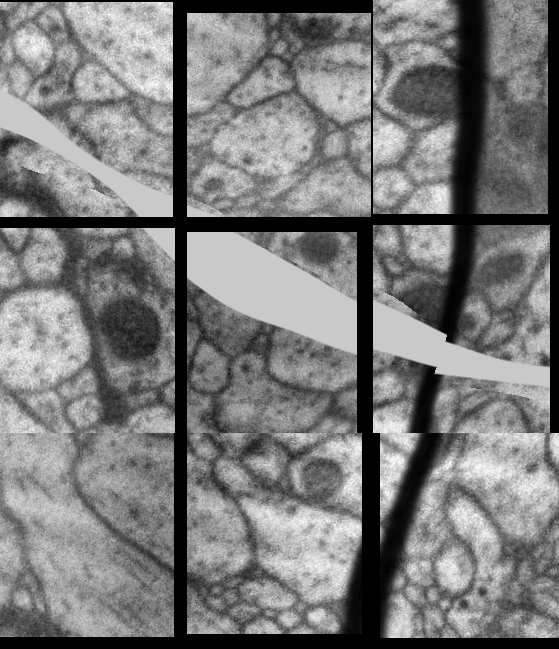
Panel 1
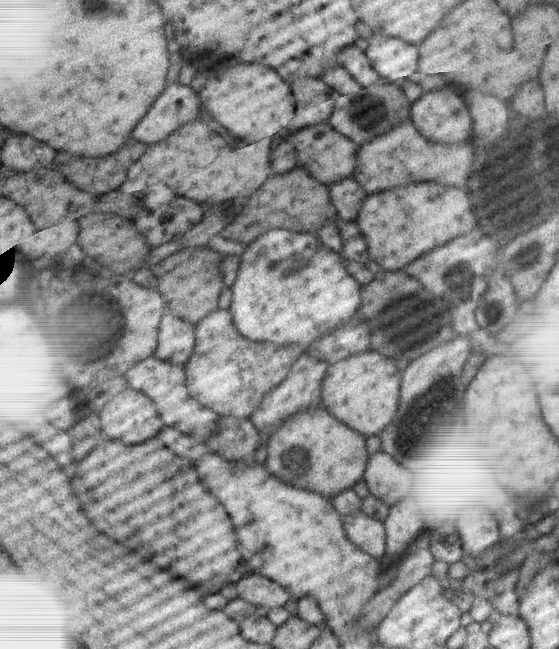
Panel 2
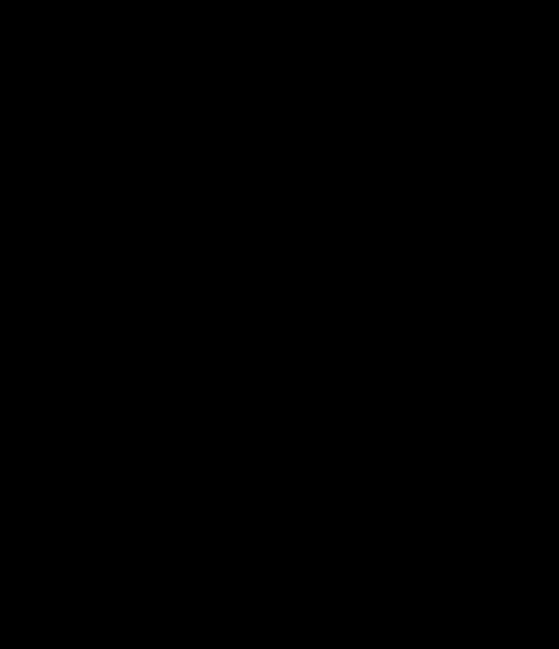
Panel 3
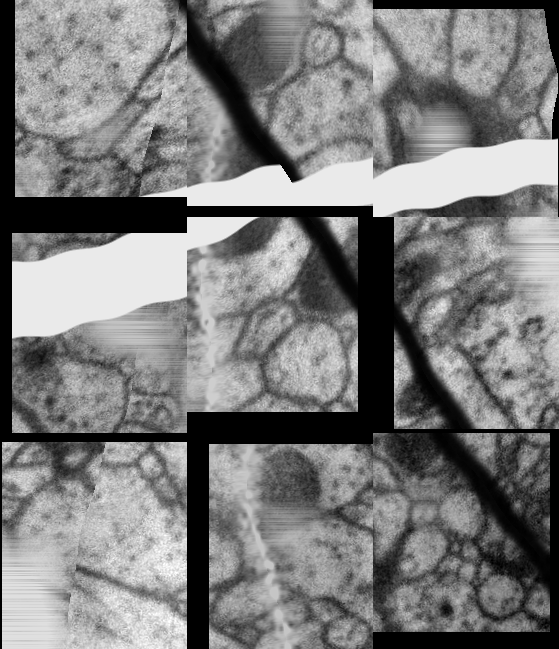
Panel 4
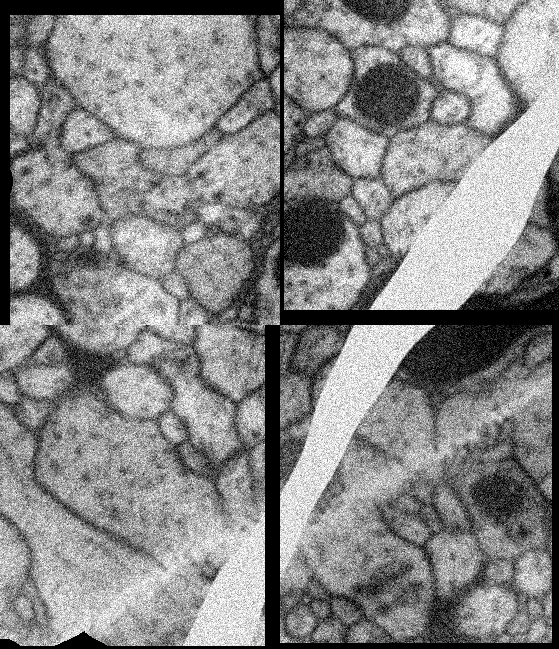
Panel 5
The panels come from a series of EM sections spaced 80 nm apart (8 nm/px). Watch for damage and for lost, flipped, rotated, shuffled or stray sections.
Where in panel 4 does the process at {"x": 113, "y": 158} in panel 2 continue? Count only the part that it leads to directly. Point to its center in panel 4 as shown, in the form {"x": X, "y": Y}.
{"x": 94, "y": 146}

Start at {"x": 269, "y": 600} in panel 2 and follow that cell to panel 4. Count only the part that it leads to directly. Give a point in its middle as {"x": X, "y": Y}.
{"x": 247, "y": 600}

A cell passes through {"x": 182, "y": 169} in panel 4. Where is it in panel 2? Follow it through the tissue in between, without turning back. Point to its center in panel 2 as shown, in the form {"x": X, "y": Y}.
{"x": 192, "y": 281}

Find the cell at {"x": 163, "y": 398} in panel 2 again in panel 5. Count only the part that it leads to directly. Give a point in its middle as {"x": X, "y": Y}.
{"x": 212, "y": 417}

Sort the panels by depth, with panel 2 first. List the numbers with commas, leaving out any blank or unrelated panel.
2, 1, 5, 4

